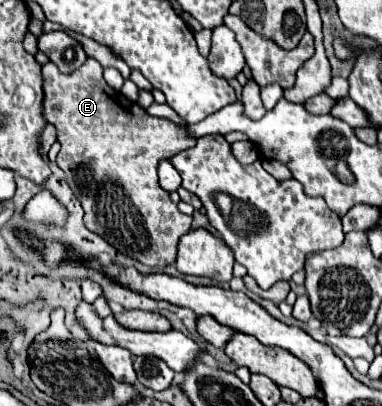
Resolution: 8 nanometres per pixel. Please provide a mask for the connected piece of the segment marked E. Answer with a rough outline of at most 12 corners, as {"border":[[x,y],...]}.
{"border":[[87,59],[43,65],[43,115],[85,225],[149,267],[191,217],[157,165],[195,145]]}

